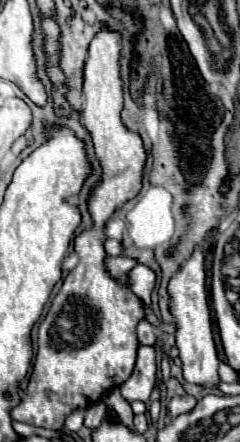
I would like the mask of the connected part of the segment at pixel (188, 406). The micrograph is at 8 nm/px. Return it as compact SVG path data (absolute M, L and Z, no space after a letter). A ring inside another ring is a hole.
M186 394L186 396L174 396L174 398L168 402L166 410L168 410L168 416L176 418L176 416L180 416L180 414L184 414L184 412L190 412L194 406L196 406L196 398L192 398L192 396Z

